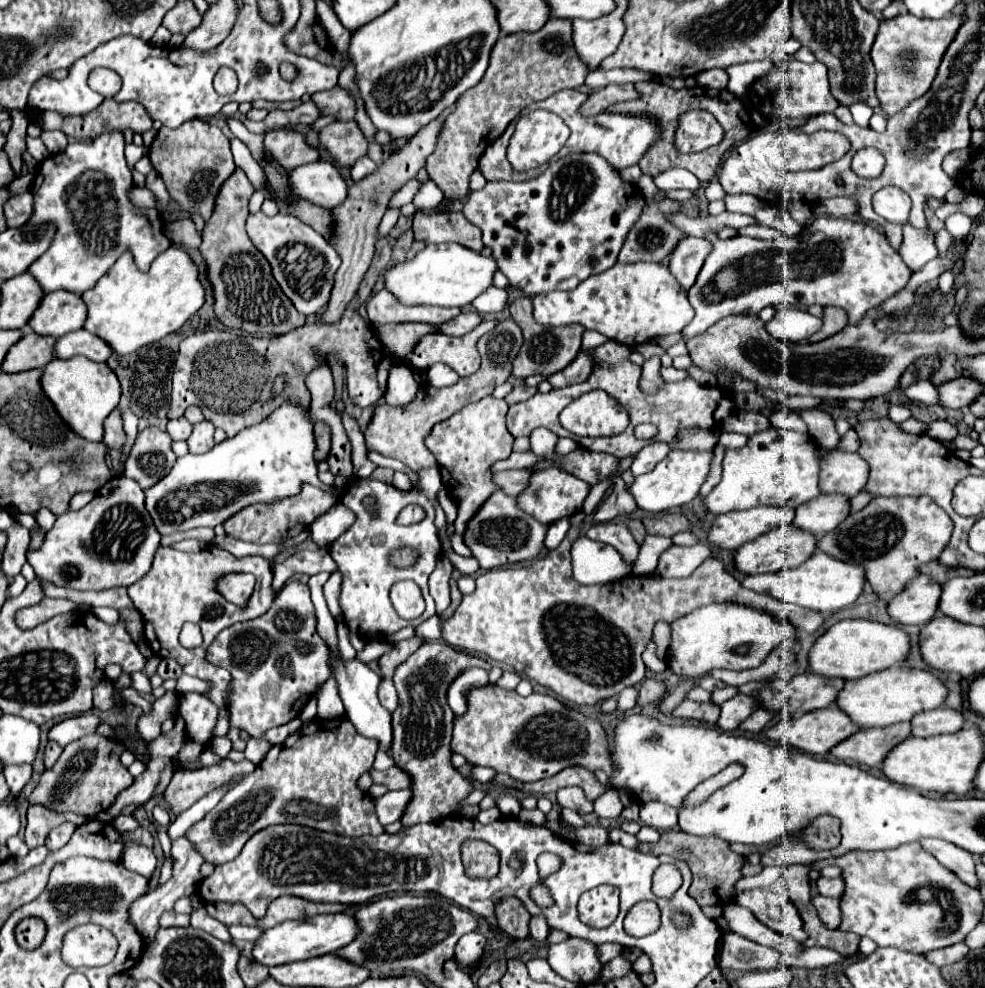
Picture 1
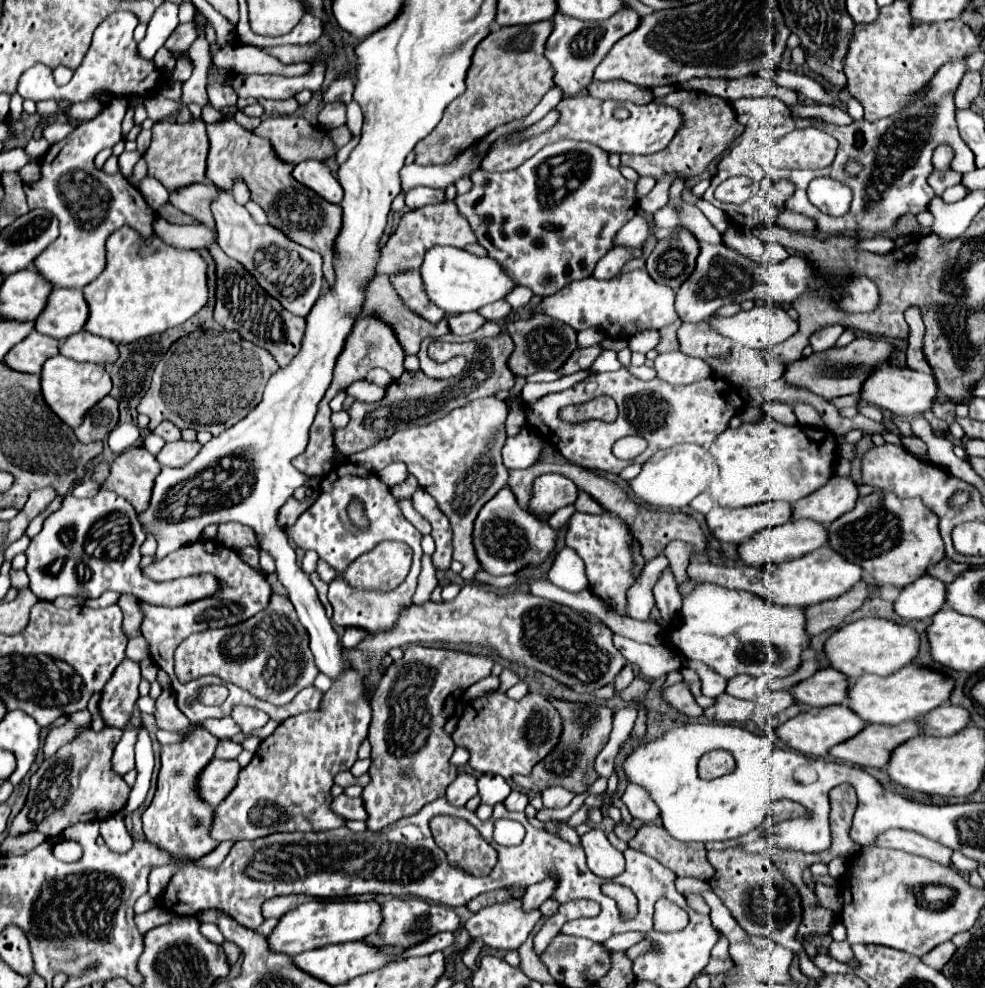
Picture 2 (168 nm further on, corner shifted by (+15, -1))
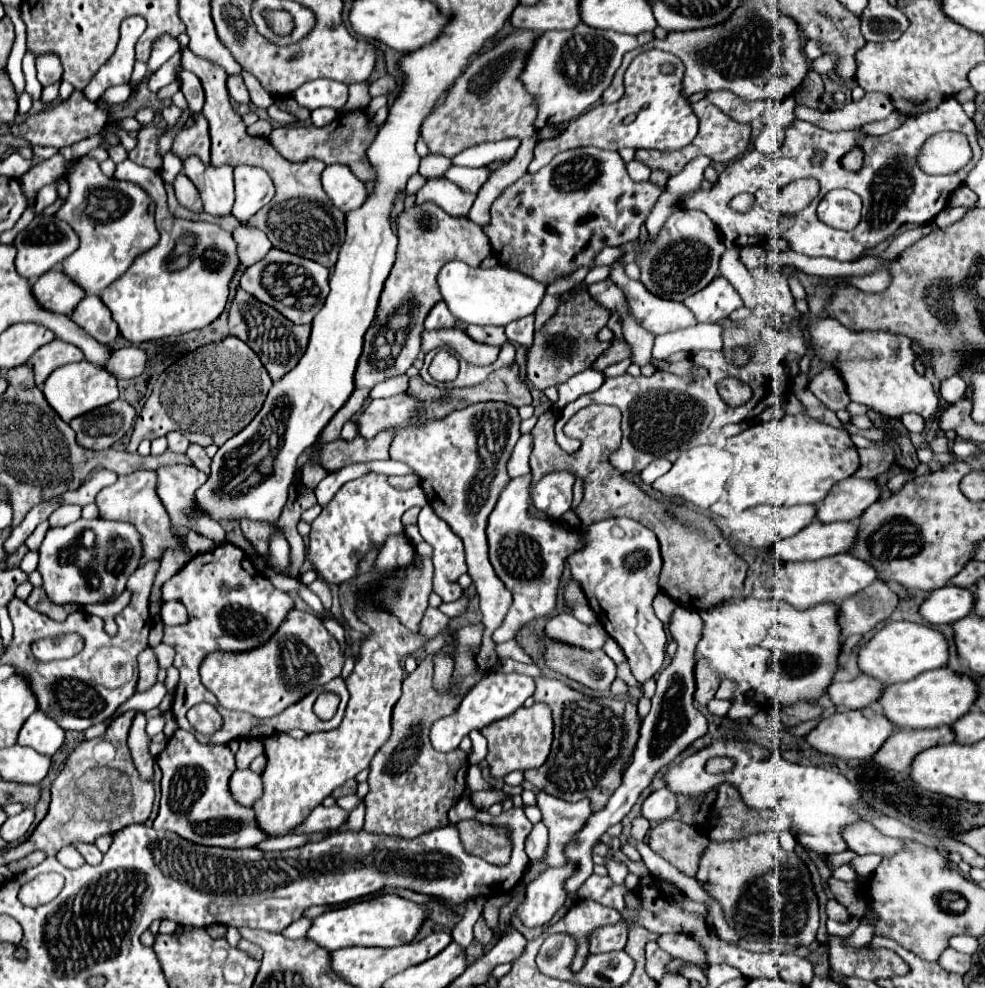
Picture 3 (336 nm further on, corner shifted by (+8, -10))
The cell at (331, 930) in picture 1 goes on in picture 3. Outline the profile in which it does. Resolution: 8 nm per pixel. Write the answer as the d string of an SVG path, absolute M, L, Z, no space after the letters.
M379 895L373 899L357 901L353 905L345 905L341 909L331 909L319 915L313 921L307 937L325 947L327 951L337 951L341 947L395 947L401 943L409 943L417 937L419 929L429 917L427 905L413 903L399 895Z

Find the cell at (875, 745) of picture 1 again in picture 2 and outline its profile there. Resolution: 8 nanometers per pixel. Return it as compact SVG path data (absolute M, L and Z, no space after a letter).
M916 720L902 722L900 726L864 726L860 734L832 746L830 754L850 764L882 768L896 746L918 734L920 724Z

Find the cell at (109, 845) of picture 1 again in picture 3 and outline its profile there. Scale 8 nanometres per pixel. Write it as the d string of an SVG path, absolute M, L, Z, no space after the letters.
M73 845L63 847L63 849L57 853L57 859L59 859L59 863L63 863L65 867L71 867L71 869L85 865L83 855L81 855L81 853L79 853L79 851L77 851Z

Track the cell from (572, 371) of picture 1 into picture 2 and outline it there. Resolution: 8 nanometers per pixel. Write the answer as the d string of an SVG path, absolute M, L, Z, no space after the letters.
M592 346L592 348L578 348L572 352L572 356L566 360L566 364L558 370L562 376L566 374L574 374L578 370L586 370L588 366L592 366L592 362L598 358L598 354L602 352L600 346Z

